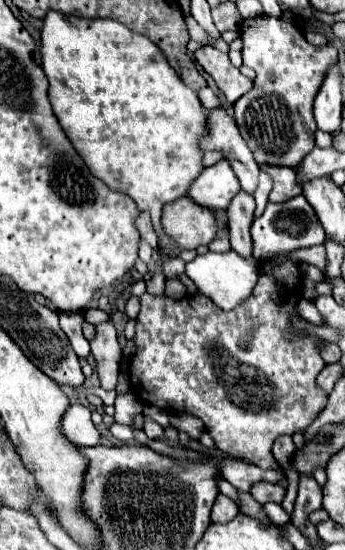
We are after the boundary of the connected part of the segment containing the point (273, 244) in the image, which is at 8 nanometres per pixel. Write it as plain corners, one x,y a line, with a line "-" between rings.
298,195
280,205
268,203
266,211
252,223
252,241
254,241
254,259
256,261
264,261
266,257
272,257
282,251
290,253
300,247
320,245
320,243
324,243
324,239
326,239
324,229
320,227
320,221
304,195

